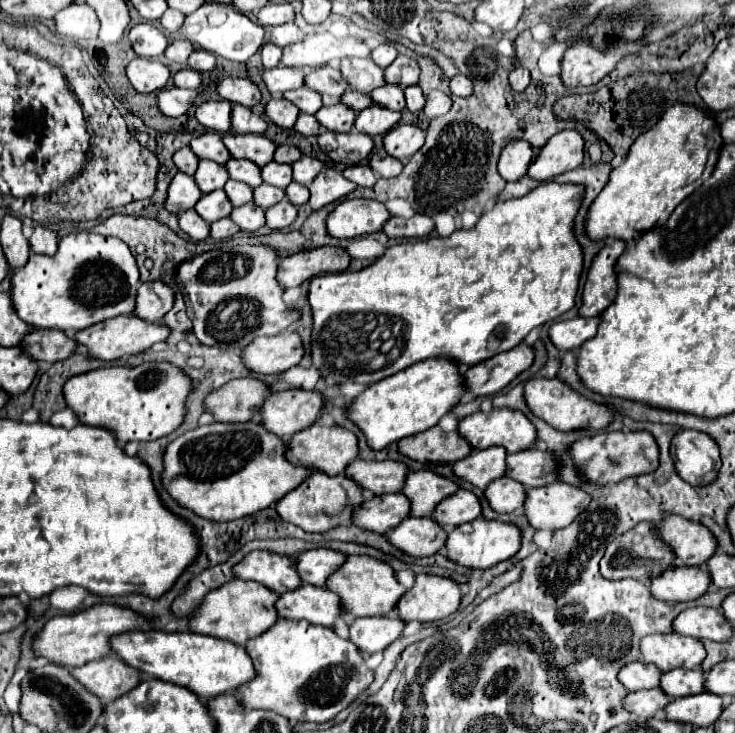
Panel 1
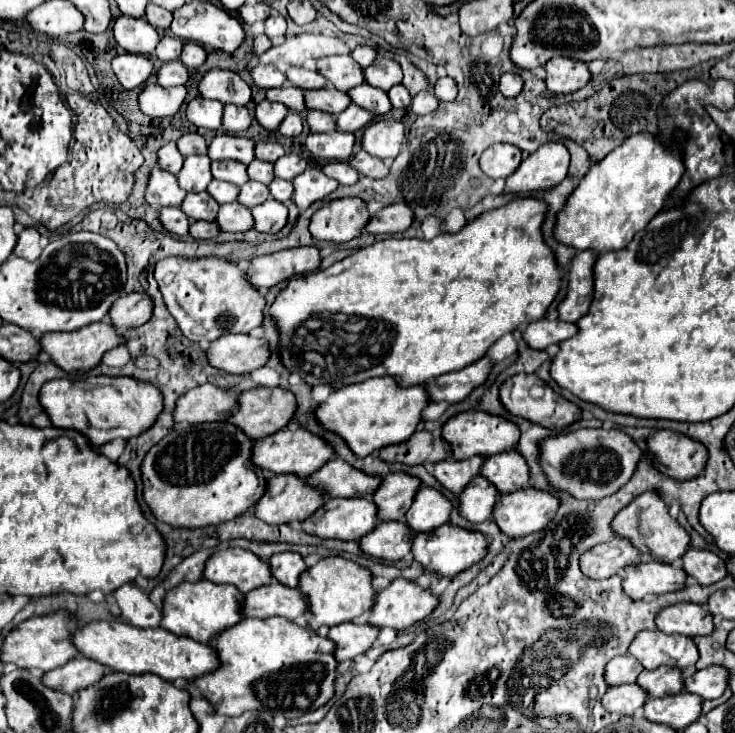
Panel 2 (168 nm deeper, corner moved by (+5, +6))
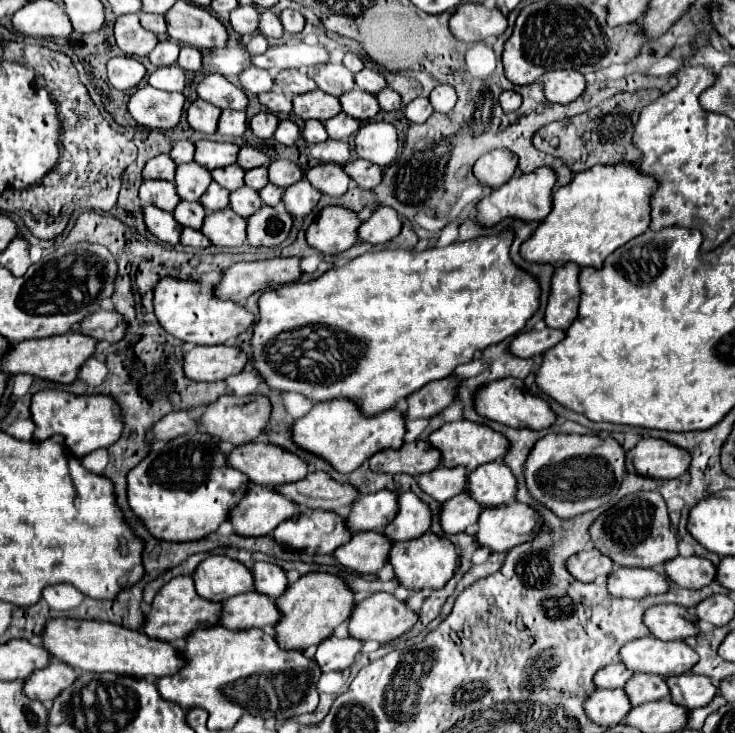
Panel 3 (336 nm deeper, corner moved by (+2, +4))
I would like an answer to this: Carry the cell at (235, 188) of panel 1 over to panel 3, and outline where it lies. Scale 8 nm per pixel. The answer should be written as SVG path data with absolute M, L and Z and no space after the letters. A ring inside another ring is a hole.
M211 182L211 186L205 190L205 194L199 198L199 202L207 212L223 210L229 206L229 192L225 188L219 188L219 184Z

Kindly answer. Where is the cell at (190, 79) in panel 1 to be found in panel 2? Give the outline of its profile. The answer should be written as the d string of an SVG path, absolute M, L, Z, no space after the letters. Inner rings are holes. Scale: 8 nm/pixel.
M172 60L172 62L166 62L156 76L160 86L180 86L188 82L188 68L180 60Z

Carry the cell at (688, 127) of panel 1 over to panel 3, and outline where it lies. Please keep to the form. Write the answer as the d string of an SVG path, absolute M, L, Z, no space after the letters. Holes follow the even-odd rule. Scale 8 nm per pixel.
M597 164L575 174L567 186L553 194L551 214L523 242L521 258L531 264L559 266L573 262L581 268L601 268L609 254L649 228L651 192L655 192L655 180L639 176L633 164Z

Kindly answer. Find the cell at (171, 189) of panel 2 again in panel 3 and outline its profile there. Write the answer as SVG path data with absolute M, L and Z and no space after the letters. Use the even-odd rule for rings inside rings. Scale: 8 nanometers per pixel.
M145 180L141 184L139 198L141 198L143 204L153 204L153 206L157 206L161 210L167 210L167 212L173 212L175 206L181 200L177 196L175 184L173 182L163 182L163 180Z

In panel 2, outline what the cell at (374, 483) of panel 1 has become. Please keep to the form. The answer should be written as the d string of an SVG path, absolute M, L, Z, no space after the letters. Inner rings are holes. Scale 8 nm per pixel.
M332 458L316 474L312 474L312 478L306 480L312 486L324 488L330 496L340 498L370 498L382 482L380 476L356 470L342 458Z

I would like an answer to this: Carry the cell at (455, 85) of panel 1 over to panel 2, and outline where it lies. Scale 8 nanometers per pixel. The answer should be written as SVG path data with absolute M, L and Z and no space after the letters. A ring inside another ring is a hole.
M442 76L442 78L436 82L436 86L434 86L434 94L436 94L440 100L444 100L444 102L456 100L456 96L458 96L458 84L456 84L456 80L450 78L450 76Z

